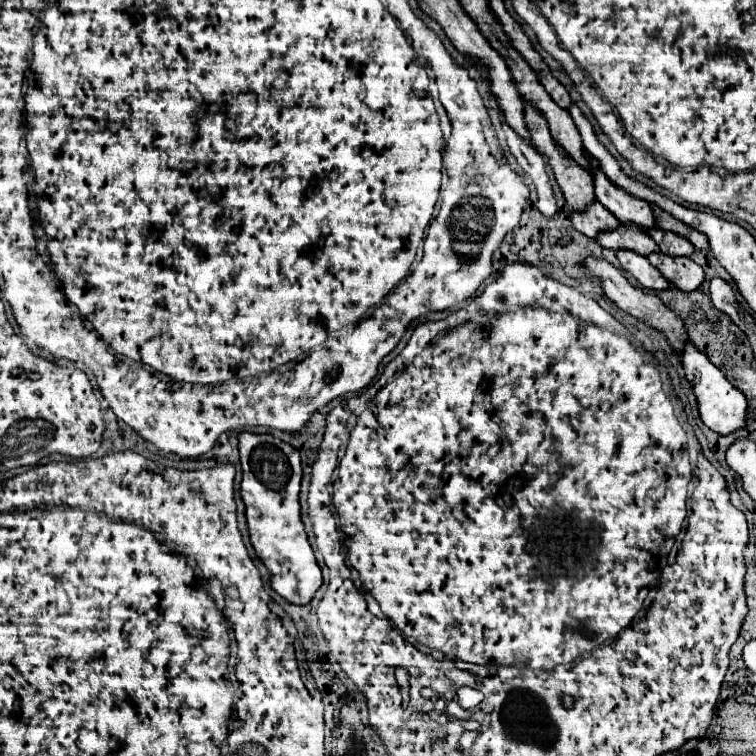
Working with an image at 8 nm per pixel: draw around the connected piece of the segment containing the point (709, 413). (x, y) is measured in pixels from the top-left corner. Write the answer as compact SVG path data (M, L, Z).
M691 341L687 343L687 349L683 351L681 361L683 361L683 367L685 367L685 377L691 383L693 393L697 397L697 405L699 405L699 413L701 413L703 423L719 435L729 435L733 431L739 431L739 429L747 427L747 399L737 387L733 387L727 381L723 371L717 369L705 355L701 355L691 345Z

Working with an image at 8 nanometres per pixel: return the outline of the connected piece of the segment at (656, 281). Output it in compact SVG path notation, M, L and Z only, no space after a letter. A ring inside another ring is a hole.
M617 253L617 259L621 263L621 267L631 273L639 283L641 287L647 287L647 289L673 289L673 285L641 255L637 253Z

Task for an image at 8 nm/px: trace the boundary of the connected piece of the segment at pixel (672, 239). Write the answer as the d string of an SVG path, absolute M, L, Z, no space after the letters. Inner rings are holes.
M655 229L655 233L649 237L659 245L661 253L671 257L689 257L695 251L695 247L685 237L679 237L675 233L665 233L661 229Z

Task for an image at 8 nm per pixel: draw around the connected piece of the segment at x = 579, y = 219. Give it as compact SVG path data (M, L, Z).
M597 201L585 213L571 213L571 223L577 231L581 231L583 235L587 235L591 239L597 239L597 235L603 231L615 231L621 225L613 217L613 213L609 213Z

